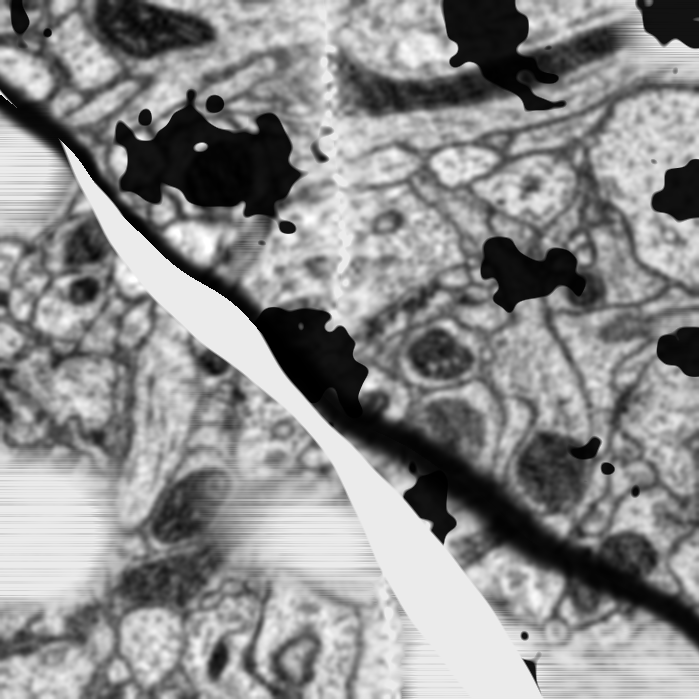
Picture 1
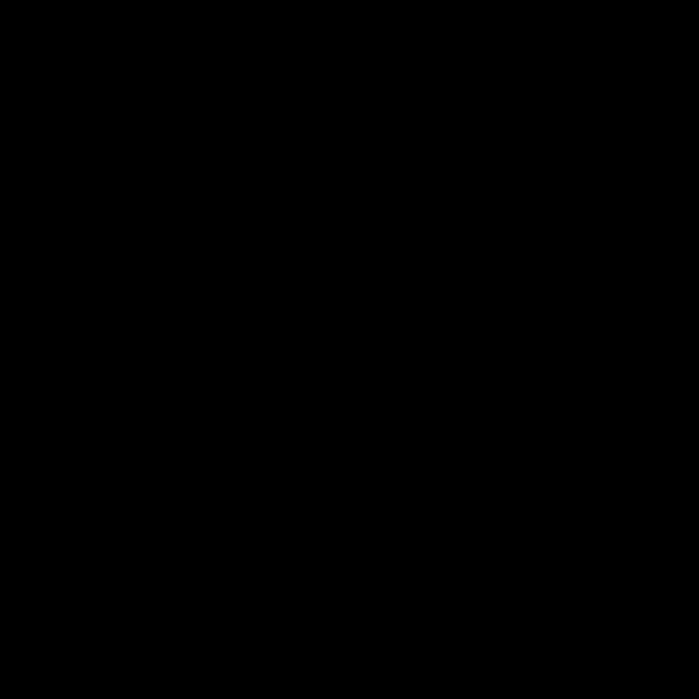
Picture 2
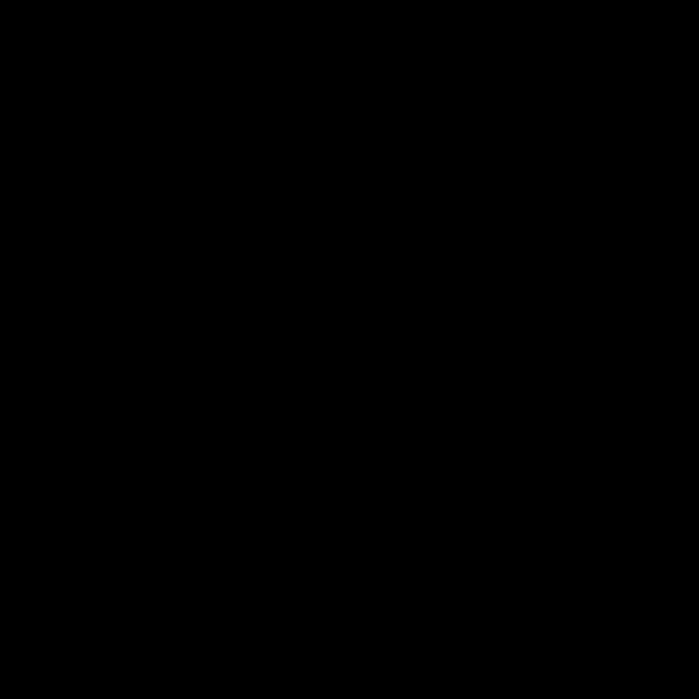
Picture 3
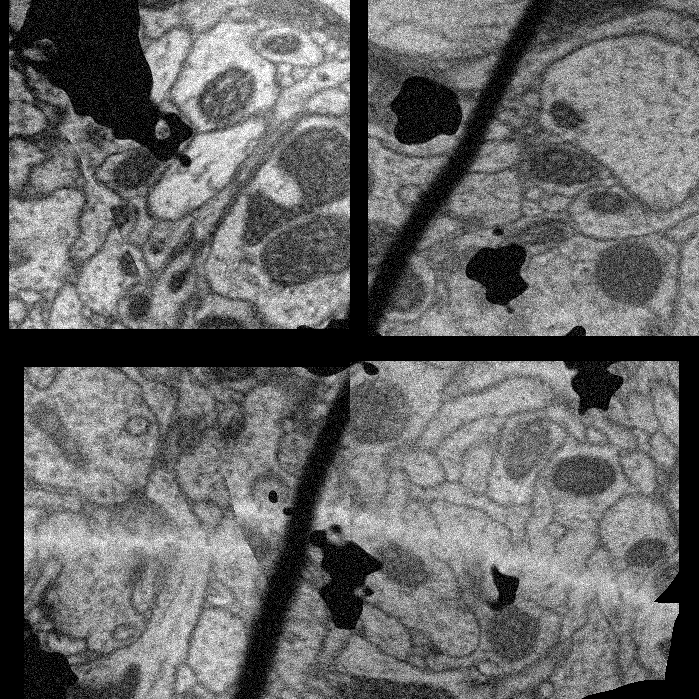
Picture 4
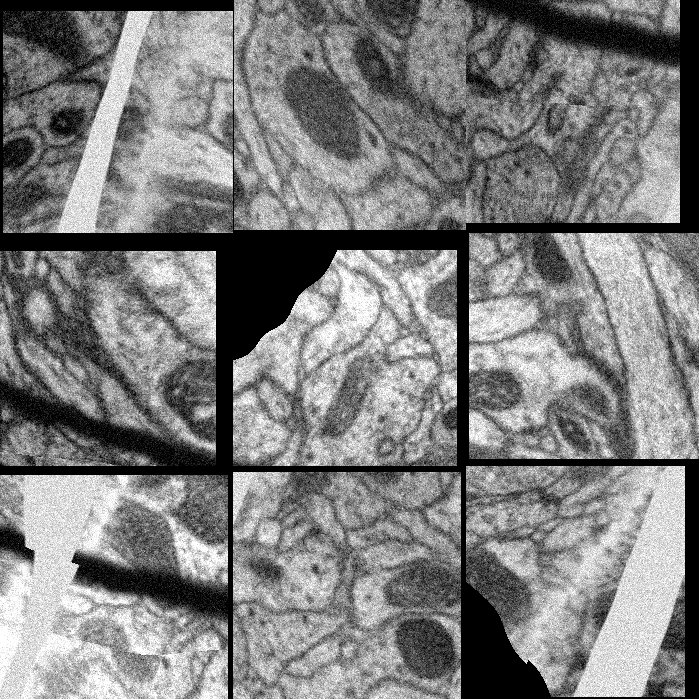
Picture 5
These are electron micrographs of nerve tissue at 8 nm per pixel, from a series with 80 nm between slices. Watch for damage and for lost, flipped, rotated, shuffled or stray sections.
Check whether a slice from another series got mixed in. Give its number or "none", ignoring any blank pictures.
none

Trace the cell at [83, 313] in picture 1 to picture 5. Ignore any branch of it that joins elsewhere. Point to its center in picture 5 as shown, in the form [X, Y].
[68, 111]

